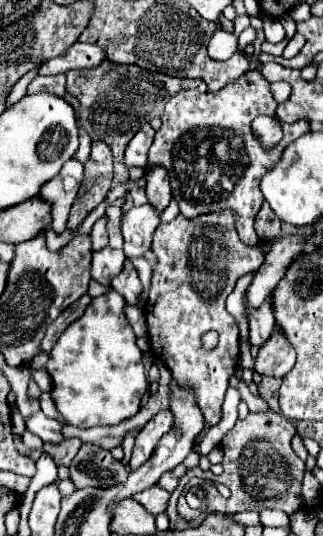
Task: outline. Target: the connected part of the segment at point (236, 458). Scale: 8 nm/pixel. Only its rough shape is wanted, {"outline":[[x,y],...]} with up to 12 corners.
{"outline":[[250,413],[222,439],[232,513],[302,509],[296,427]]}

